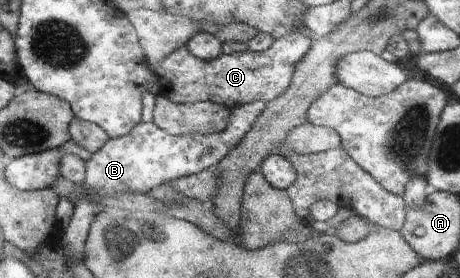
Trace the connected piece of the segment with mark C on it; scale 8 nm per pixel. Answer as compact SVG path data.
M299 29L295 34L289 32L281 38L274 39L273 44L263 52L253 52L248 49L231 54L222 53L215 60L206 62L201 58L195 58L183 44L163 58L159 68L155 70L159 78L158 94L172 99L175 103L220 102L231 110L236 105L247 104L253 100L269 102L279 94L283 94L291 84L293 70L309 52L312 37L307 29Z

